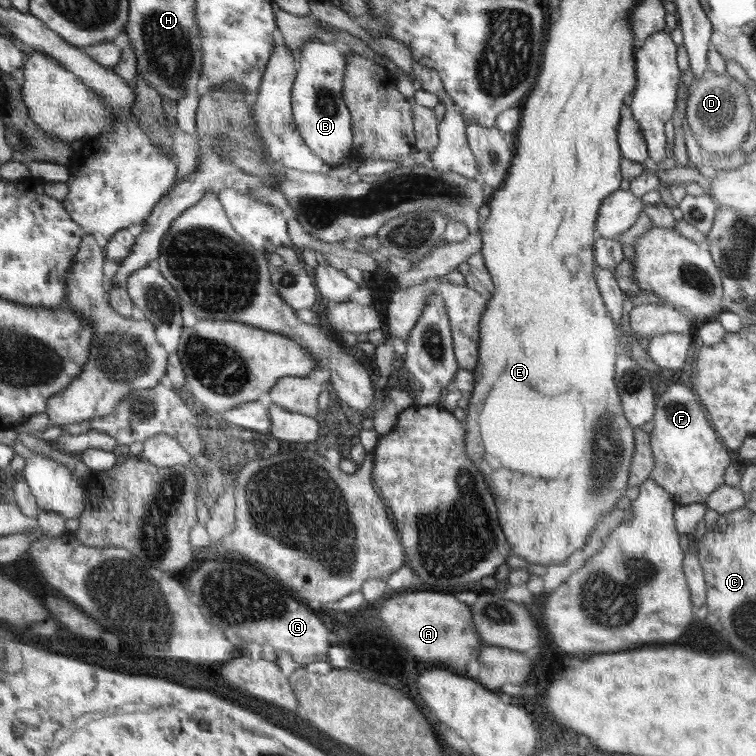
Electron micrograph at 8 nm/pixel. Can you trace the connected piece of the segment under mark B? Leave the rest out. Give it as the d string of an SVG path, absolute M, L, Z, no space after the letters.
M320 40L306 41L299 55L296 83L293 84L293 117L301 129L301 136L313 153L326 164L336 166L344 158L356 156L353 146L351 114L343 95L343 78L350 50L333 43Z

